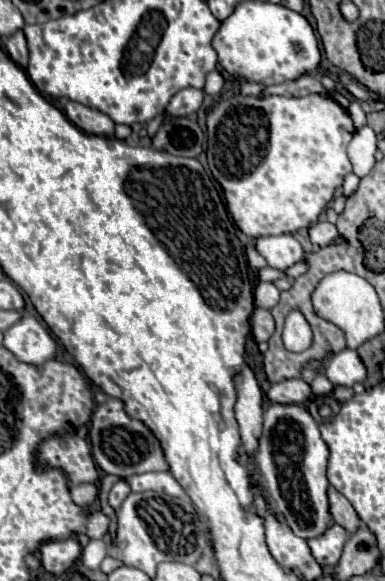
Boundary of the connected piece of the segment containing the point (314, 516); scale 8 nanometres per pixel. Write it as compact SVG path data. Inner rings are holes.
M269 404L263 412L263 436L257 454L259 470L265 478L275 508L285 518L295 536L311 540L323 536L335 522L327 500L327 460L329 448L323 442L311 414L297 404Z

